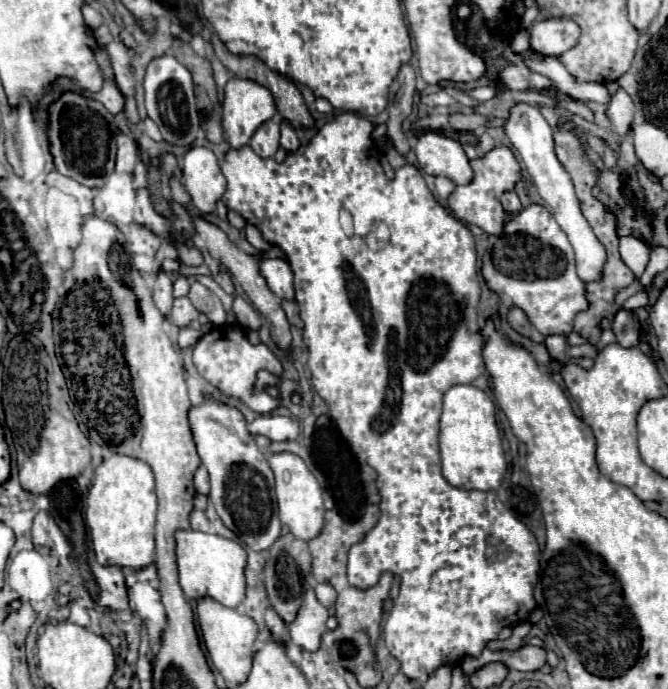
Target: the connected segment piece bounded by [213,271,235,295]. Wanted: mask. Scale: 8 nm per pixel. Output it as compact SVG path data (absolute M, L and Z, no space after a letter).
M219 271L215 277L213 277L215 281L217 281L217 285L225 291L225 293L229 293L229 295L233 295L235 293L235 287L233 287L233 281L231 281L231 277L229 277L229 273L227 271Z

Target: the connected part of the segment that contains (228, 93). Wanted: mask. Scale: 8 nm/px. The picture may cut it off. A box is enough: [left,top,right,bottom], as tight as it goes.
[223,79,277,149]

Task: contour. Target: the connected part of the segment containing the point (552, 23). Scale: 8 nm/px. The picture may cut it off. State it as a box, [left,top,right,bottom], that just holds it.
[531,19,579,57]

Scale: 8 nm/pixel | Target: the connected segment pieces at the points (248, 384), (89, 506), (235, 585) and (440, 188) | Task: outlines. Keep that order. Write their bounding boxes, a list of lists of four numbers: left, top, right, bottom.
[[193,325,281,413],[85,455,155,569],[177,531,245,609],[435,177,455,201]]

